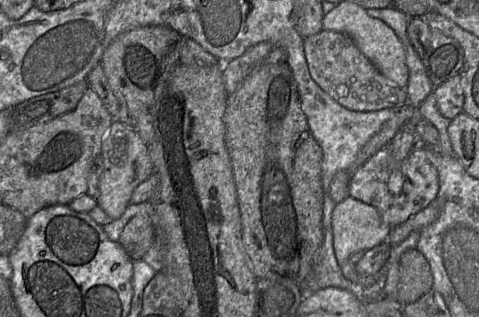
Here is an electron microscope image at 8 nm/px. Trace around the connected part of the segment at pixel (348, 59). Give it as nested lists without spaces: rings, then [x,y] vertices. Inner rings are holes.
[[[323,29],[315,35],[305,38],[304,48],[313,80],[343,107],[357,112],[371,112],[407,103],[405,89],[388,81],[360,51],[349,35]]]

